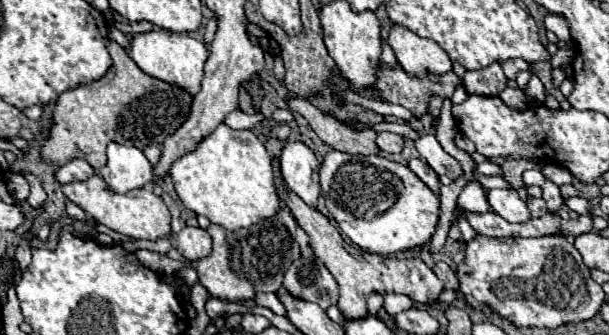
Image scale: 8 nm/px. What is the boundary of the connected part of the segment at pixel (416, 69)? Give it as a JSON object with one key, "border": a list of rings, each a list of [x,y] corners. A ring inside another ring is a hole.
{"border":[[[392,26],[388,44],[392,46],[398,64],[410,76],[422,78],[428,74],[446,74],[452,70],[452,62],[448,62],[448,54],[436,46],[436,42],[428,38],[420,38],[412,34],[404,26]]]}

